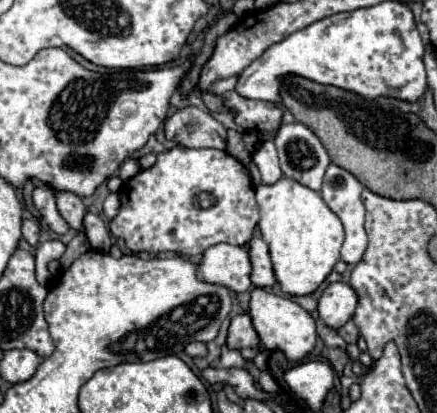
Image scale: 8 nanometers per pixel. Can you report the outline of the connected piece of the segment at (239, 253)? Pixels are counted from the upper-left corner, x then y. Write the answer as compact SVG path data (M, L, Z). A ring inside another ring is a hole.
M220 243L208 247L198 263L198 279L212 285L222 285L234 293L250 289L250 257L244 247Z

